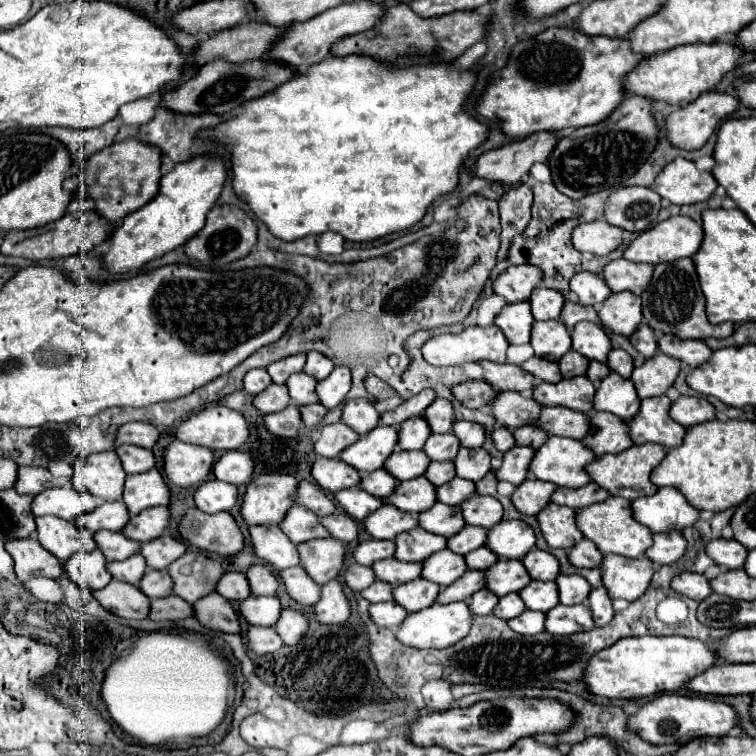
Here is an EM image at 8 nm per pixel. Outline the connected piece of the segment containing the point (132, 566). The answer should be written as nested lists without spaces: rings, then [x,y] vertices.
[[[132,554],[128,560],[108,562],[108,572],[112,574],[112,578],[136,586],[146,572],[146,564],[144,564],[144,558],[140,554]]]

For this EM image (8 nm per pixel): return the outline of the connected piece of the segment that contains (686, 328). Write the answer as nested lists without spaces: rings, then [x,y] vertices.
[[[682,258],[672,264],[654,266],[654,276],[650,286],[640,294],[642,316],[656,334],[674,334],[682,340],[696,338],[728,338],[734,332],[734,324],[708,324],[704,316],[704,296],[700,296],[700,284],[696,280],[696,270],[692,258]]]

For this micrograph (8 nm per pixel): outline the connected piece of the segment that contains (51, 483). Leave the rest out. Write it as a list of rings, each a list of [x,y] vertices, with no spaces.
[[[18,468],[14,490],[20,494],[40,494],[46,488],[66,486],[70,478],[54,478],[46,468]]]

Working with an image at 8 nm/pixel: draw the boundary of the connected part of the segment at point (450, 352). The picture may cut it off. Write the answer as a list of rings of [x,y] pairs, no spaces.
[[[472,326],[466,328],[460,334],[438,334],[432,336],[430,340],[424,342],[422,346],[422,356],[428,364],[432,366],[460,366],[466,362],[480,362],[480,360],[492,360],[492,362],[506,362],[506,350],[508,350],[508,340],[504,340],[500,328],[486,326]]]

